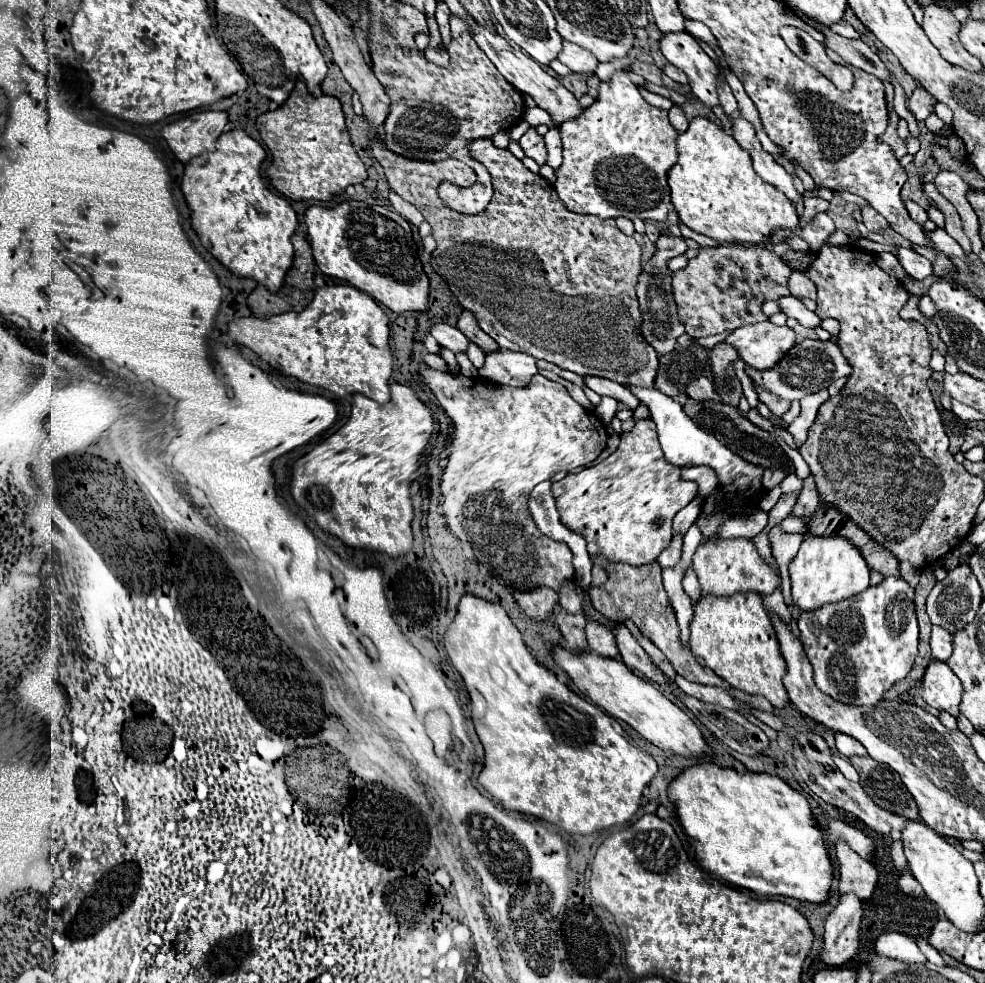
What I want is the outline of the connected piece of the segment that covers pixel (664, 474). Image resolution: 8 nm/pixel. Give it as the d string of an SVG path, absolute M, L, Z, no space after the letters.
M638 420L632 432L620 436L620 446L602 462L582 468L576 474L566 474L562 480L552 482L552 494L556 498L558 514L564 526L584 536L588 552L592 556L604 556L608 562L626 562L642 566L660 556L660 552L672 540L672 518L684 508L698 492L698 484L684 480L680 468L670 466L660 450L656 438L656 424L652 420Z

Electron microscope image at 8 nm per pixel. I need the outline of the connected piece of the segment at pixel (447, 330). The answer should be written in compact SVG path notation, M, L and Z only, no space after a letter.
M444 322L434 324L430 328L430 334L436 338L436 342L440 346L450 348L452 352L464 352L466 346L468 346L468 338L458 328L454 328L450 324L444 324Z

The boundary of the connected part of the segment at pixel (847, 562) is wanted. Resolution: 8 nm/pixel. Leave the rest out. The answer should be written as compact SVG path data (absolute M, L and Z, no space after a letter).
M806 536L798 554L790 562L792 600L800 610L818 610L824 604L840 602L866 590L870 586L868 574L870 568L866 566L864 558L846 538Z

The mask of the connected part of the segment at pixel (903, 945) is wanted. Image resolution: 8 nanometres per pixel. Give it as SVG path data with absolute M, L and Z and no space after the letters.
M884 932L874 944L876 954L888 956L900 962L926 962L926 956L918 950L916 942L900 932Z

